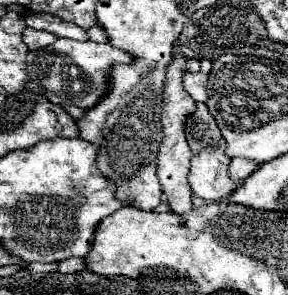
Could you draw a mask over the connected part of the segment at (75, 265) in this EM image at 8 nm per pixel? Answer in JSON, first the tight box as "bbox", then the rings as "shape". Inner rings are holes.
{"bbox":[59,259,85,273],"shape":[[[67,259],[67,261],[59,263],[59,271],[61,273],[75,273],[75,271],[81,271],[81,269],[85,269],[85,261],[83,259]]]}

